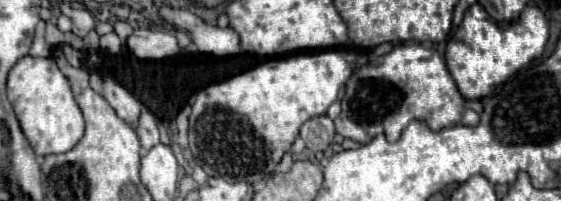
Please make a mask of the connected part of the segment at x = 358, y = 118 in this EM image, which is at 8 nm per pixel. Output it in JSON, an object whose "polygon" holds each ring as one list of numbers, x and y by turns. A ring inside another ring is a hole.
{"polygon":[[417,42,403,44,383,54,375,62,369,62,365,66,365,72,369,70,373,70,373,76,359,74,353,76,355,80,349,80,347,94,351,96,347,96,349,100,345,102,349,104,343,106,341,114,335,118,337,134,351,138,353,142,367,144,373,136,383,133,389,142,395,142,411,120,425,120,433,130,461,122,465,102,445,66,445,58,437,50,423,48],[379,100,383,100,383,108]]}

